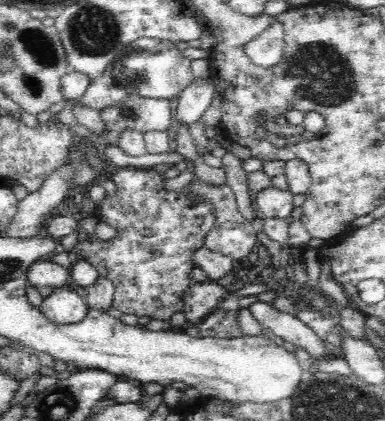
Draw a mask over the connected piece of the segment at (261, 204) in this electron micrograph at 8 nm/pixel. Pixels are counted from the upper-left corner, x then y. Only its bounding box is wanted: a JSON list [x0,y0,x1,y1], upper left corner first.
[253,187,294,220]

